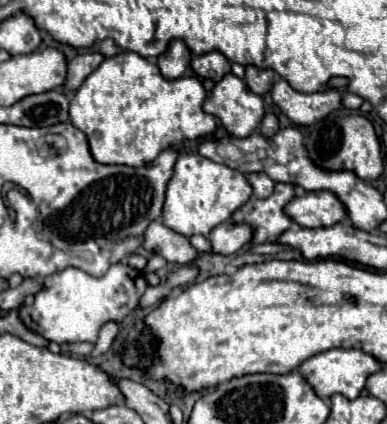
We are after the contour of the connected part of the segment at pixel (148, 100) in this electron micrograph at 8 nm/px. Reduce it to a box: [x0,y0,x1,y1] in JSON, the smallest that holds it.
[69,52,217,166]

